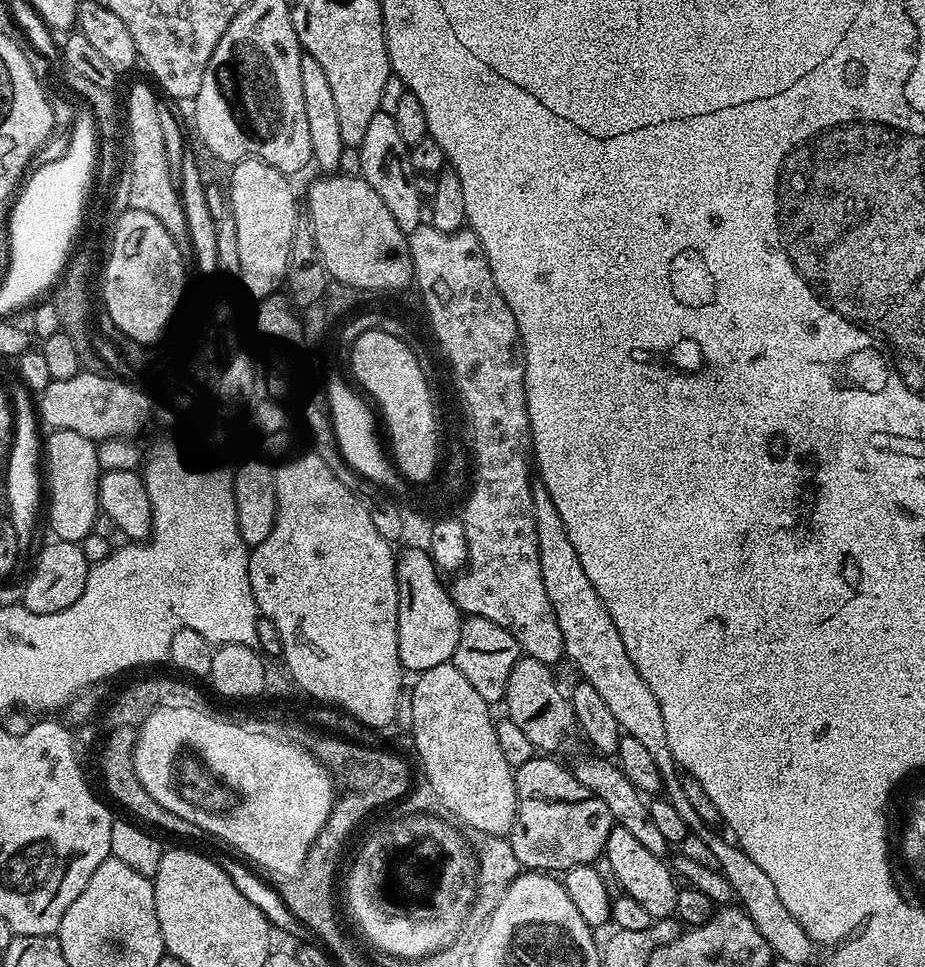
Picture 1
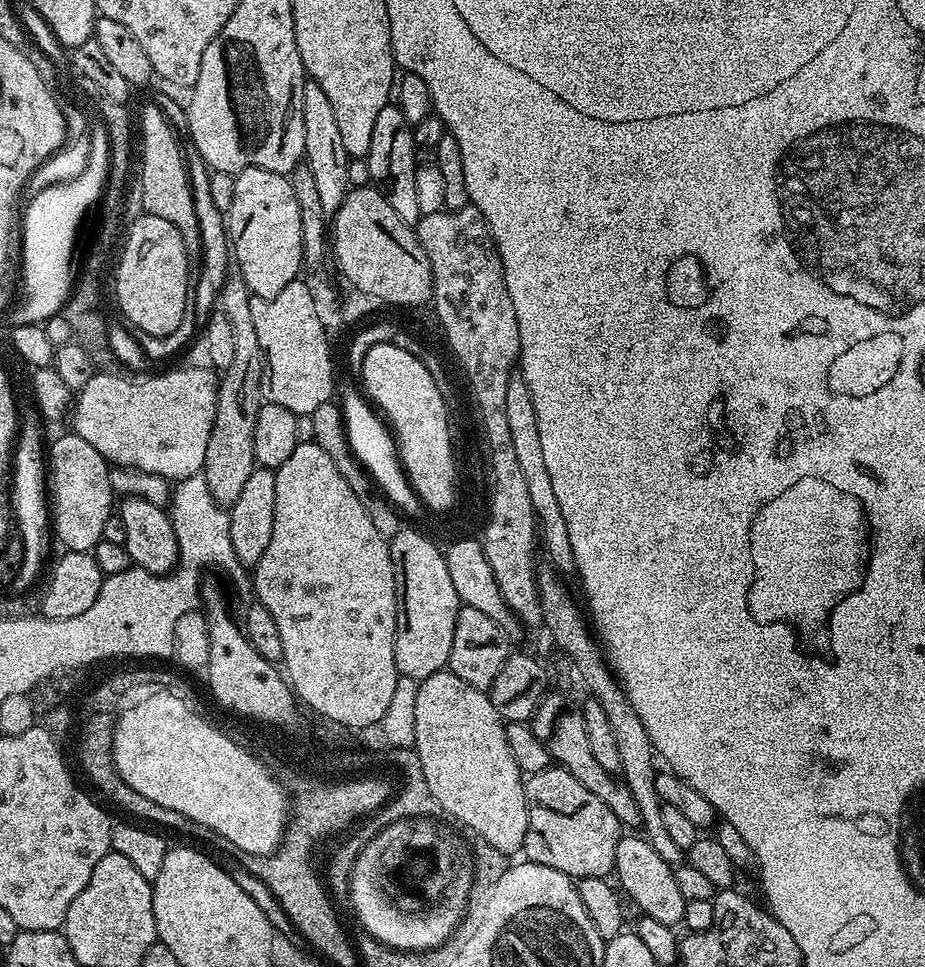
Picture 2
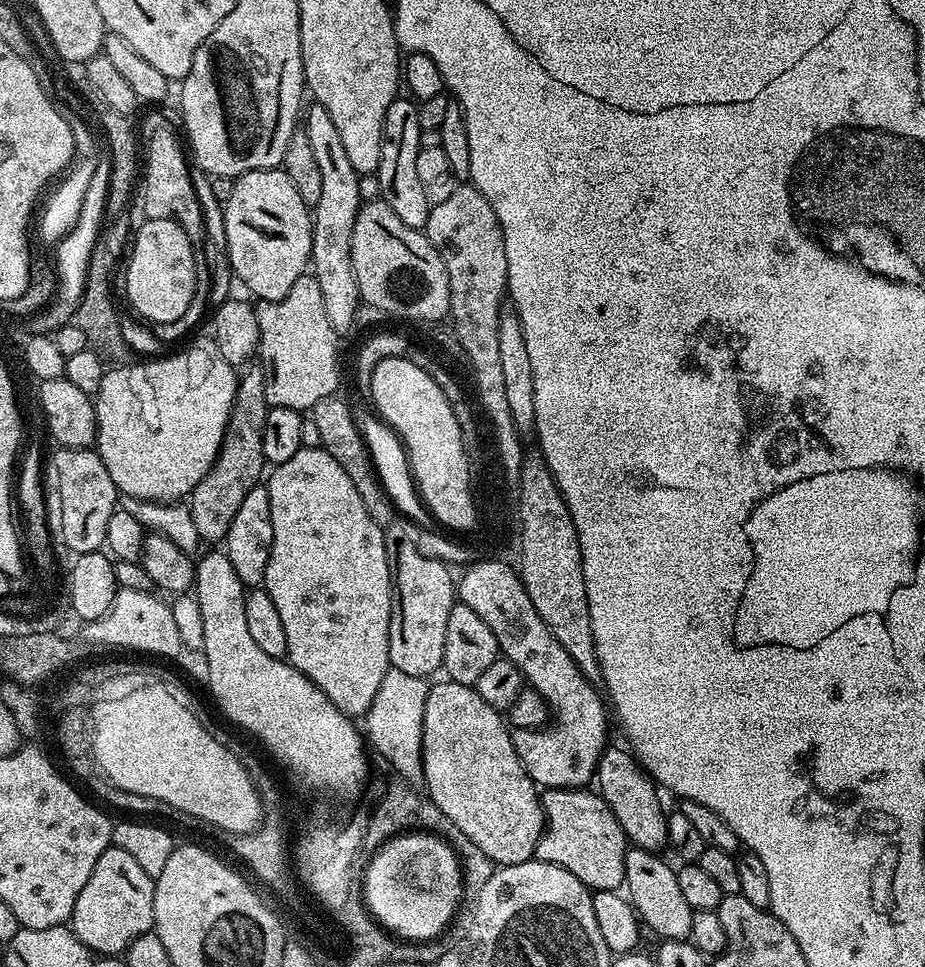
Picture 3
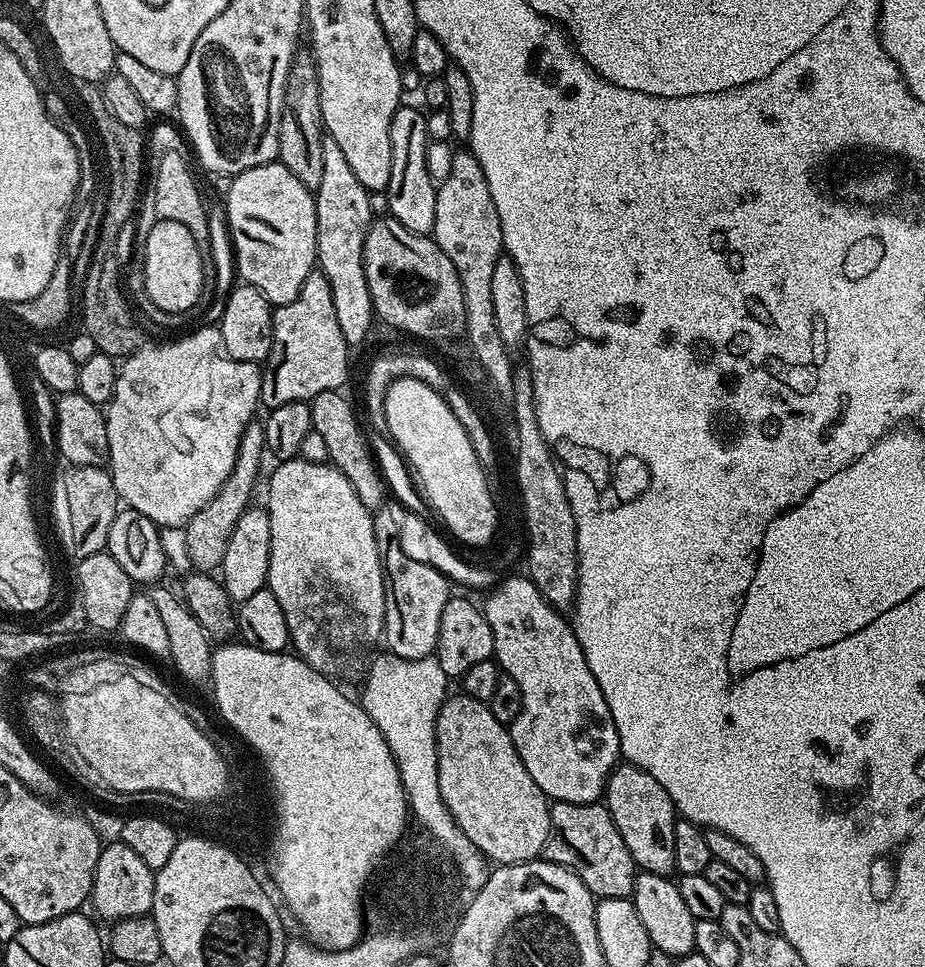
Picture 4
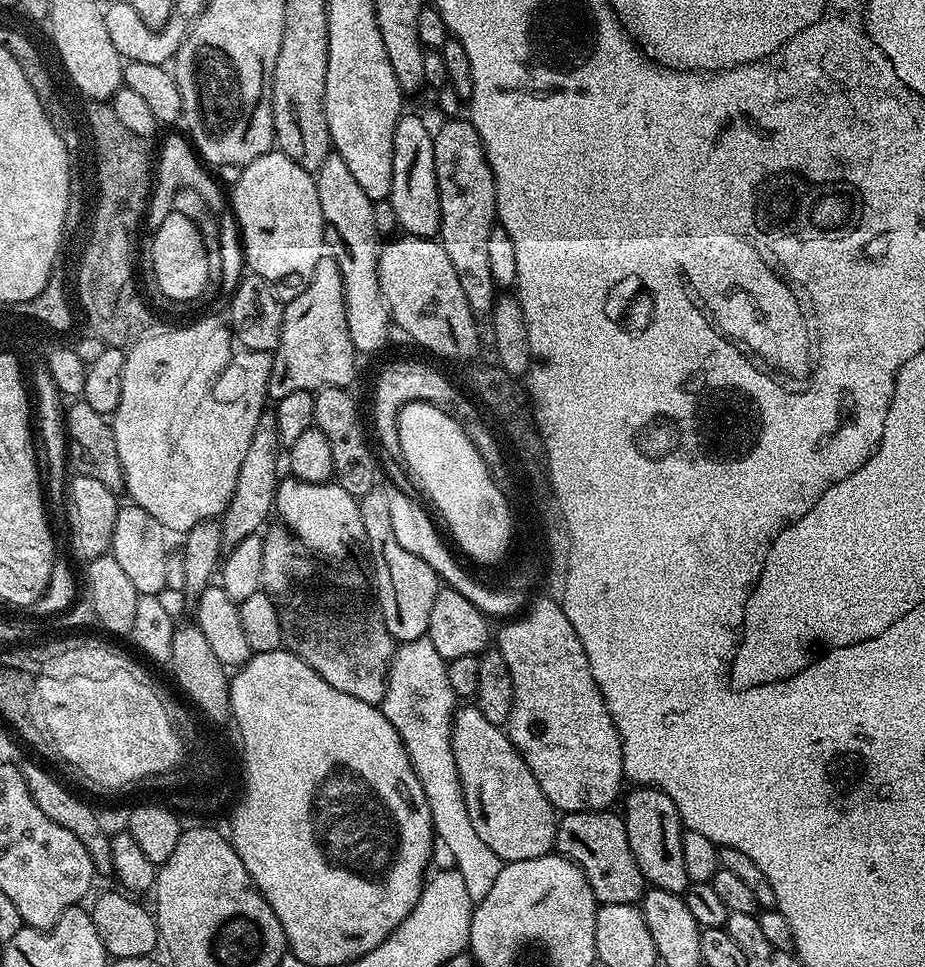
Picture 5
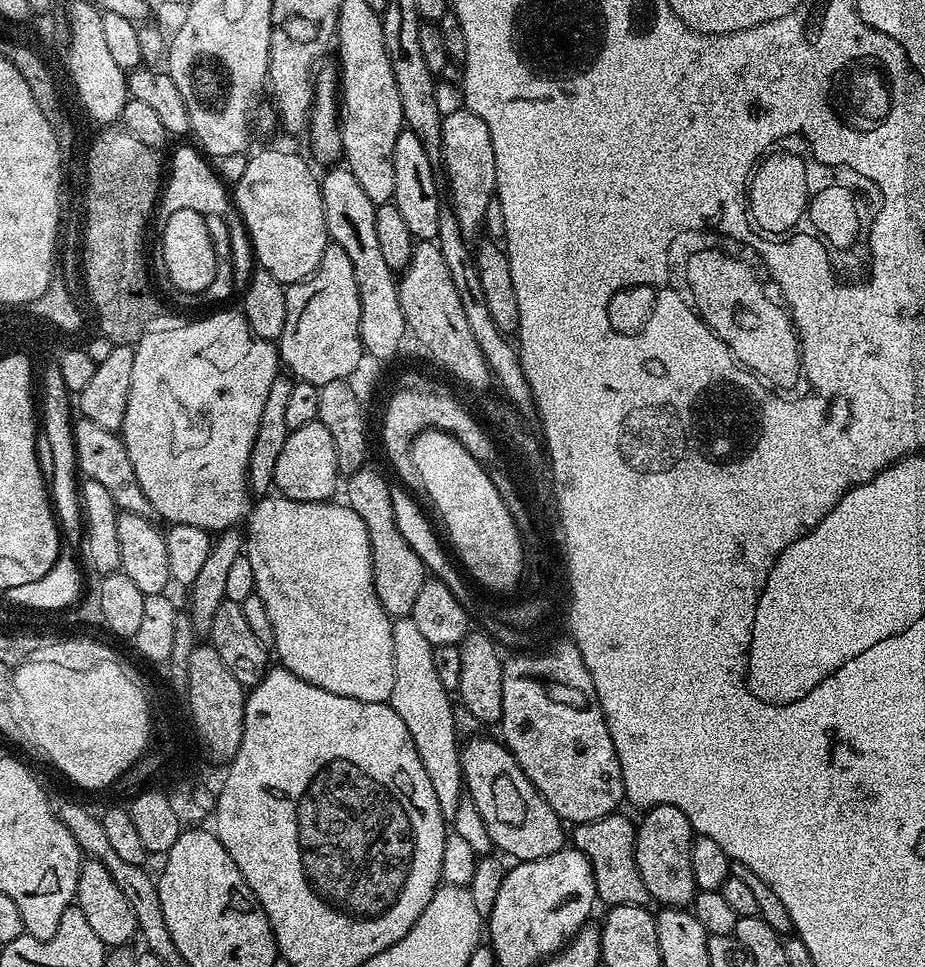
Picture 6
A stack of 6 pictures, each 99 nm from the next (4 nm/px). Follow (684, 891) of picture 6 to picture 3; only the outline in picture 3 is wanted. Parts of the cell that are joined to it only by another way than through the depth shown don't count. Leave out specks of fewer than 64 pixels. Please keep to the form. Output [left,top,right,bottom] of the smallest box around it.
[594,747,668,853]

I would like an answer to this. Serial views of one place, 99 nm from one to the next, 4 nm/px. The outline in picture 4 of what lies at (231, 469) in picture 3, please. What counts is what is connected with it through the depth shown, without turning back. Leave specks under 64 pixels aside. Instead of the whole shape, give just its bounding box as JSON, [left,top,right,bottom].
[183,422,266,570]

